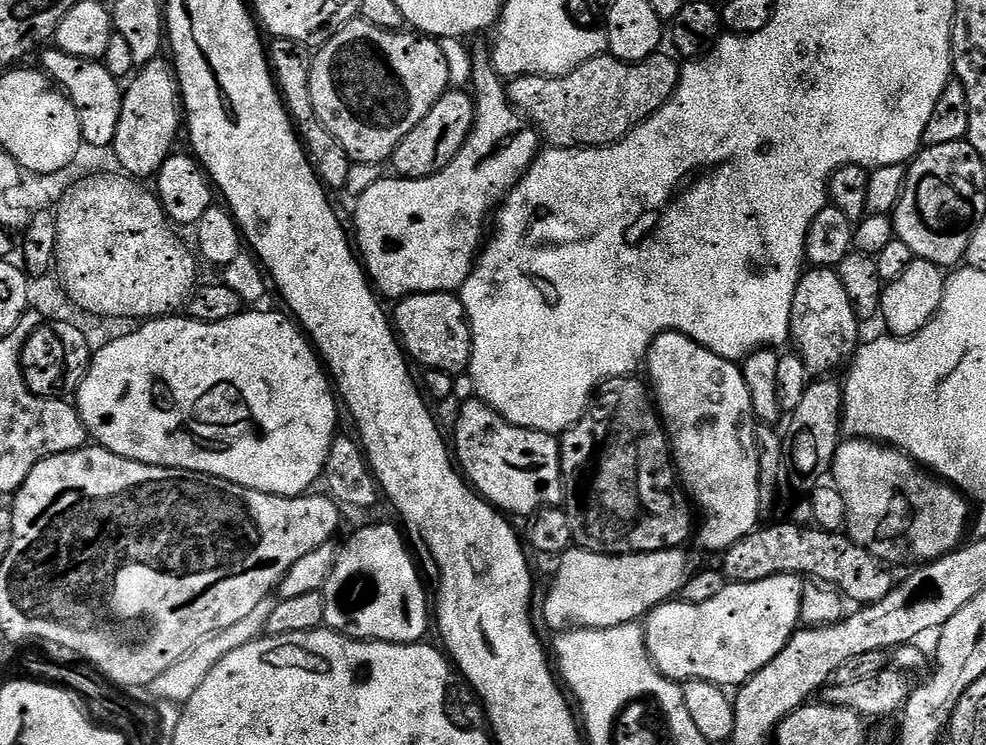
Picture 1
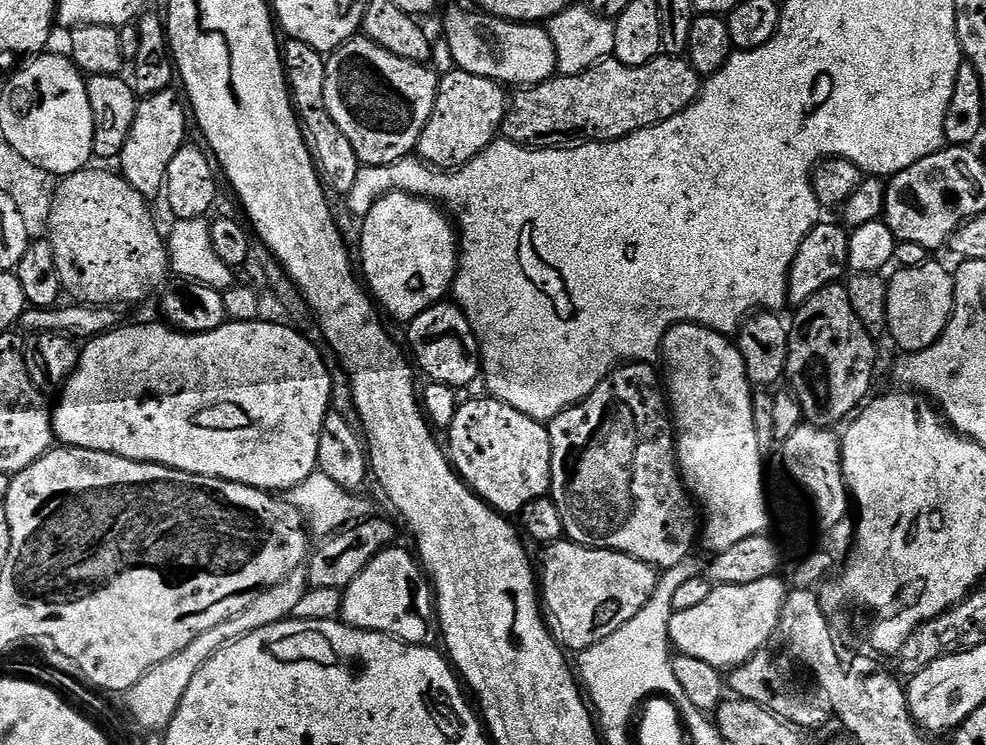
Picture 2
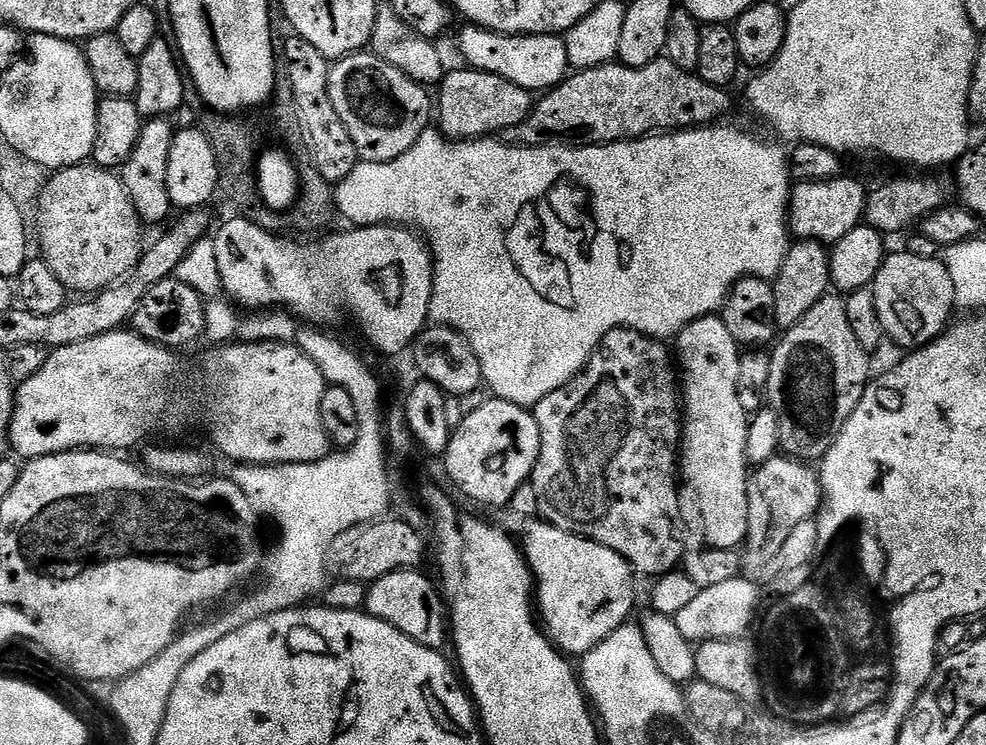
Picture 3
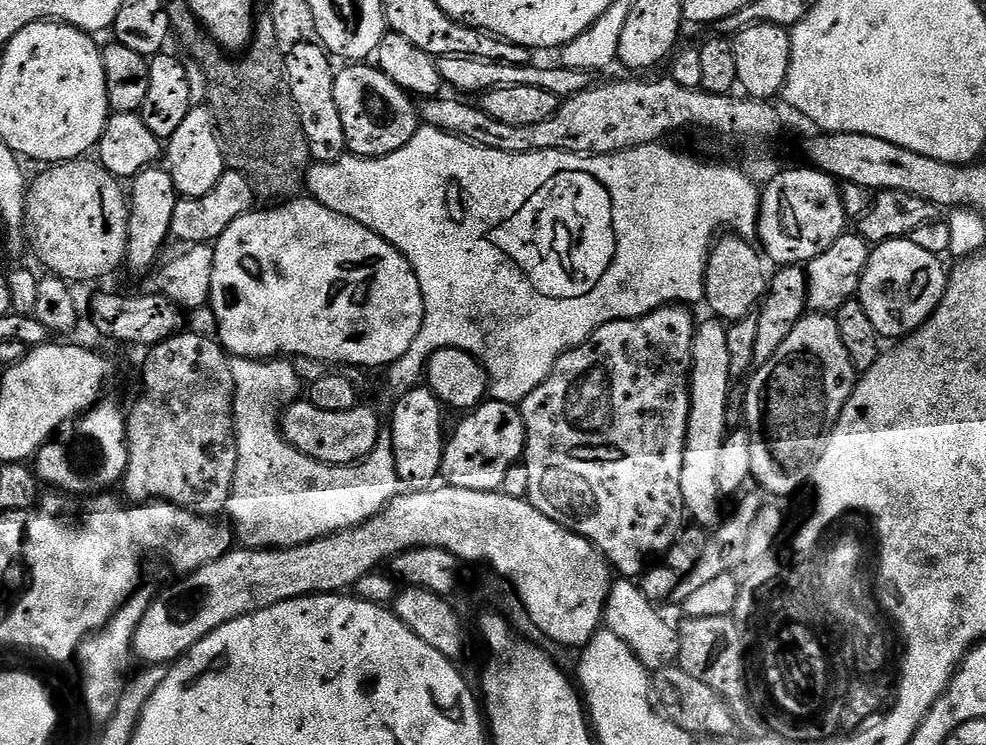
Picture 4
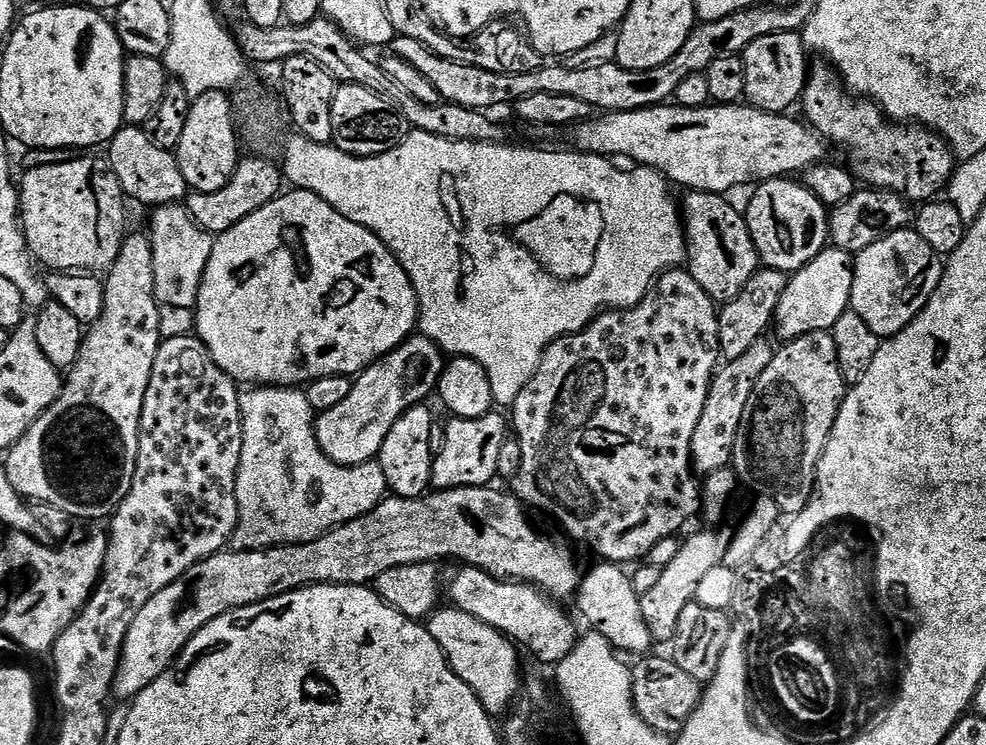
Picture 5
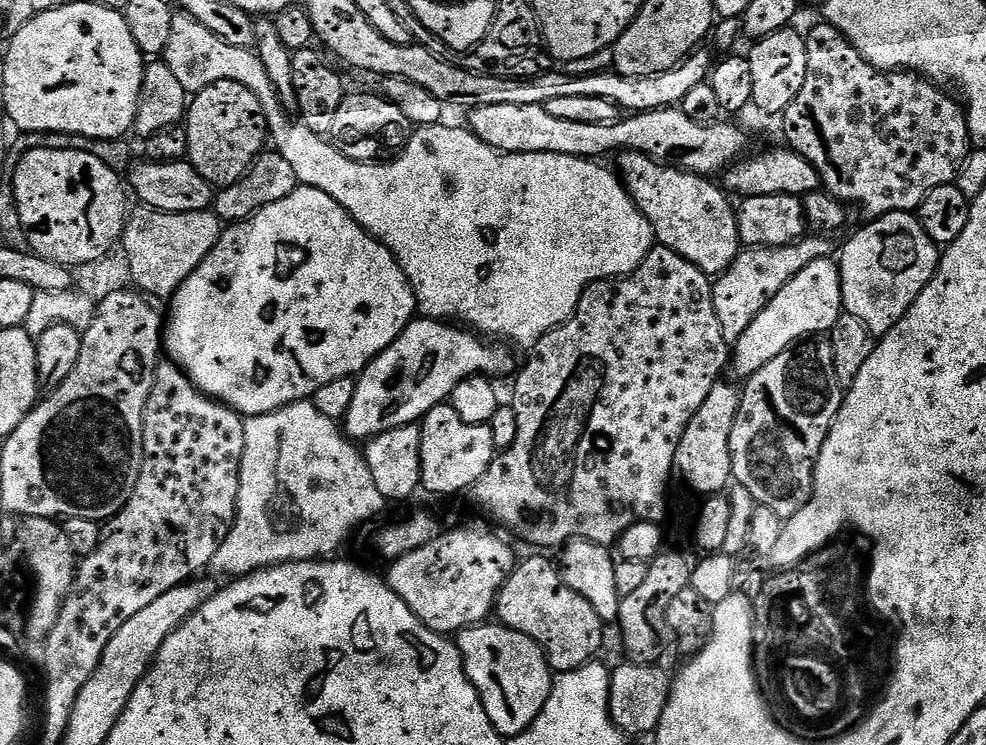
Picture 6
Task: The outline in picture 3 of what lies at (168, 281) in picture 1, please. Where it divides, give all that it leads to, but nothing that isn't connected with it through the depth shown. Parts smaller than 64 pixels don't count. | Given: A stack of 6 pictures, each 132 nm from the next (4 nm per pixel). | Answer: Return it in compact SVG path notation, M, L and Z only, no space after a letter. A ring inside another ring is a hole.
M85 162L82 164L75 164L73 168L61 168L53 171L47 177L47 184L40 194L38 201L38 211L40 213L34 216L34 223L40 228L40 251L42 258L54 270L54 274L58 274L58 278L62 278L65 286L76 294L95 294L101 288L107 288L118 278L126 275L130 269L135 268L136 263L140 260L142 255L142 243L140 244L140 228L142 229L142 221L140 215L134 210L134 202L130 198L130 194L126 190L123 179L115 171L100 168L95 162Z

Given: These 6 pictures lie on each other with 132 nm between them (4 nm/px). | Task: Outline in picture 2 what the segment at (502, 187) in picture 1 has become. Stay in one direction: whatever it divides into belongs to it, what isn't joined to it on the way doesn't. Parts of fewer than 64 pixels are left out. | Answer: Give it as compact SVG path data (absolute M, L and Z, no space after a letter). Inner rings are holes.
M452 8L444 16L442 36L450 46L452 64L459 71L497 74L536 64L537 81L549 79L557 71L555 47L547 27L536 22L504 20L490 12L469 8ZM387 192L385 196L381 196L367 216L363 217L362 227L359 229L358 250L360 260L364 263L362 276L366 281L367 291L374 297L375 303L396 320L410 322L418 318L418 314L430 310L430 306L441 303L456 283L457 229L453 221L433 201L423 196L411 196L405 192Z

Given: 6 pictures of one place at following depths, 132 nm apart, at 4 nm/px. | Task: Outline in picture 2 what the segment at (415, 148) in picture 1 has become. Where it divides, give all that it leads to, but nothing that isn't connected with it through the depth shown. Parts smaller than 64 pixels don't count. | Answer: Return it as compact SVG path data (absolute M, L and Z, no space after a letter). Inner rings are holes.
M448 70L452 72L443 73L440 76L438 94L434 102L434 110L426 122L426 126L420 135L420 141L416 144L415 155L423 160L425 164L441 170L455 170L466 162L473 160L482 150L492 145L497 139L504 123L504 114L508 111L509 97L504 97L504 92L495 84L493 77L479 72L461 72L459 70Z

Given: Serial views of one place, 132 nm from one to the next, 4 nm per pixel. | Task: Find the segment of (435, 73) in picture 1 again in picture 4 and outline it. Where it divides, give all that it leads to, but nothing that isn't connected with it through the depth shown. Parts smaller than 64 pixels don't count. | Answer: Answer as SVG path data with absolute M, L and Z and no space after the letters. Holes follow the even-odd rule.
M352 62L339 69L334 82L334 102L338 102L338 114L342 114L347 151L353 156L389 156L394 150L402 150L402 146L414 138L418 127L417 105L413 97L390 82L378 66Z

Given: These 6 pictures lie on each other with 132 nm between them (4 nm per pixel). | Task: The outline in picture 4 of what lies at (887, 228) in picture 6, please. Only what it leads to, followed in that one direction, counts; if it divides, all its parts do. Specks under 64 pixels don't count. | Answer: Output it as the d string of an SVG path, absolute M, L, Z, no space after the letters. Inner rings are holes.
M910 238L887 240L869 251L858 299L880 337L899 341L917 332L932 317L948 288L949 273L946 268L944 272L944 262L941 257L914 246Z

